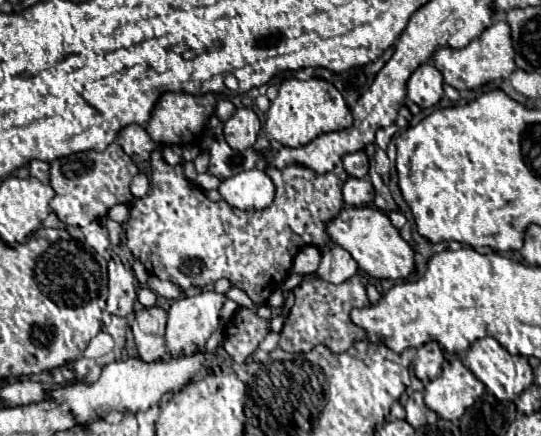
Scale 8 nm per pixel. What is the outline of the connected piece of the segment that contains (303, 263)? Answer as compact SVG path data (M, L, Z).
M304 246L298 256L294 257L292 272L305 275L314 274L318 270L318 262L320 262L320 250L316 246Z

